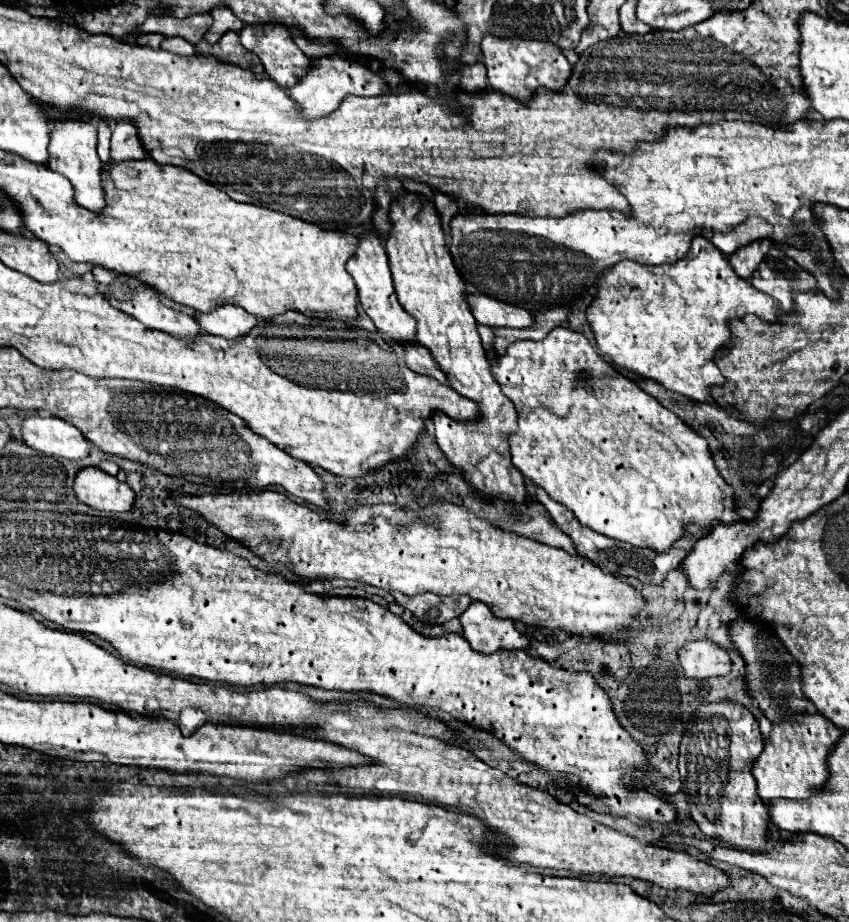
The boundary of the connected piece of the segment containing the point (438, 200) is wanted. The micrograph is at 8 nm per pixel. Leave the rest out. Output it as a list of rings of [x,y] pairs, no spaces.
[[[434,195],[434,205],[436,205],[436,211],[440,215],[440,221],[442,221],[442,227],[444,227],[444,235],[450,237],[452,235],[450,221],[452,221],[452,217],[458,215],[458,203],[454,199],[448,199],[446,195]]]

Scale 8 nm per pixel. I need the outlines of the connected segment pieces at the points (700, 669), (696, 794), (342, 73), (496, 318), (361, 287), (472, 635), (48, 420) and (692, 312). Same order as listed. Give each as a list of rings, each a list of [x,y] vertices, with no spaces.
[[[708,639],[684,643],[684,647],[678,649],[678,659],[684,675],[690,679],[708,679],[730,671],[728,653]]]
[[[734,701],[708,703],[692,715],[680,743],[682,793],[690,803],[690,815],[708,837],[720,837],[730,847],[762,851],[768,843],[770,815],[756,795],[752,765],[762,753],[764,743],[756,719],[748,709]]]
[[[326,55],[312,59],[312,71],[308,73],[308,79],[302,79],[302,83],[296,83],[294,89],[286,91],[300,107],[300,111],[306,111],[308,117],[320,117],[332,113],[344,99],[344,95],[360,95],[360,97],[374,97],[374,95],[386,95],[392,93],[392,87],[374,73],[370,67],[356,59],[348,59],[342,55]]]
[[[468,293],[468,305],[480,325],[524,329],[534,325],[534,315],[522,307],[498,301],[488,295]]]
[[[374,231],[360,237],[358,251],[346,263],[346,267],[348,267],[348,273],[356,281],[362,309],[374,321],[376,329],[382,335],[388,335],[390,339],[394,339],[396,343],[414,341],[416,339],[416,319],[412,315],[408,315],[396,299],[396,291],[394,291],[394,283],[392,283],[392,275],[390,275],[390,267],[388,267],[388,255],[384,251],[384,243],[380,241],[380,237]]]
[[[472,601],[460,615],[462,635],[474,651],[494,653],[498,649],[526,649],[528,639],[510,619],[494,617],[480,601]]]
[[[30,415],[22,425],[24,443],[44,455],[78,461],[90,455],[92,443],[70,421],[60,417]]]
[[[694,239],[692,249],[690,249],[690,253],[688,253],[688,263],[686,263],[686,259],[684,259],[684,263],[680,261],[680,263],[672,263],[672,265],[640,265],[640,263],[624,261],[624,263],[618,263],[616,267],[612,267],[612,271],[606,271],[606,273],[602,275],[600,283],[598,283],[598,297],[596,297],[596,299],[592,301],[592,305],[588,307],[586,317],[588,317],[590,325],[592,325],[592,331],[594,331],[594,337],[596,337],[596,341],[598,341],[600,351],[602,351],[604,355],[608,355],[608,357],[612,359],[612,363],[616,363],[616,365],[620,365],[620,367],[624,367],[624,369],[630,369],[630,371],[634,371],[636,375],[640,375],[640,377],[644,377],[644,379],[654,379],[654,381],[658,381],[662,387],[666,387],[666,389],[670,389],[670,391],[676,391],[676,393],[680,393],[680,395],[684,395],[684,397],[688,397],[688,399],[694,399],[694,401],[698,401],[698,403],[706,403],[706,405],[710,405],[710,407],[722,409],[722,407],[714,401],[714,397],[712,397],[712,387],[724,385],[724,375],[718,375],[718,367],[716,367],[716,363],[714,363],[714,355],[726,345],[726,341],[730,341],[730,331],[728,331],[728,329],[730,329],[730,321],[732,321],[732,319],[740,319],[740,317],[744,317],[744,315],[758,315],[760,319],[764,319],[764,321],[768,321],[768,323],[774,323],[774,321],[778,319],[778,309],[772,307],[772,301],[774,301],[774,299],[772,299],[770,295],[766,295],[766,293],[754,289],[752,285],[748,285],[748,281],[740,279],[740,277],[732,271],[730,263],[728,263],[728,257],[722,255],[716,247],[712,247],[712,243],[708,243],[708,239]]]

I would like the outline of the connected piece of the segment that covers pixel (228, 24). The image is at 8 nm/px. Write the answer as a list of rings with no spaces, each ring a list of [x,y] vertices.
[[[214,7],[210,11],[210,15],[214,17],[214,23],[208,29],[208,33],[204,35],[210,43],[216,43],[226,31],[240,31],[242,29],[242,21],[228,7]]]

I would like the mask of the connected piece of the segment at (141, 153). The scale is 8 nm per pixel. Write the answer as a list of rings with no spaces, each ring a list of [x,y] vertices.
[[[116,123],[111,135],[110,159],[112,161],[141,160],[146,156],[146,151],[144,151],[138,138],[137,129],[132,127],[132,123]]]

